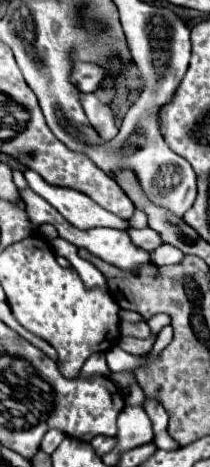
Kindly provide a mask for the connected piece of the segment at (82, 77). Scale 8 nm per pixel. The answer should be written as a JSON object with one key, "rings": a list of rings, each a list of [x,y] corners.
{"rings":[[[73,62],[71,82],[81,92],[95,92],[97,88],[101,88],[105,78],[107,78],[107,72],[101,66],[87,64],[87,62]]]}

